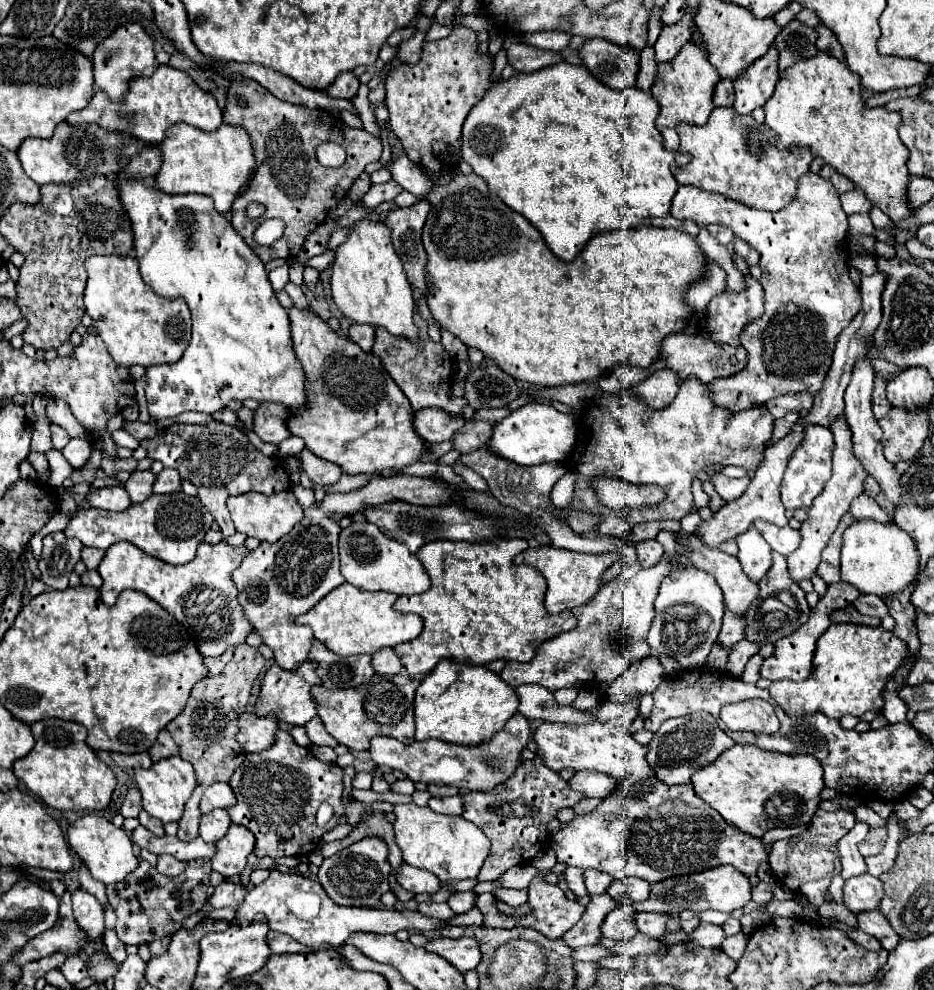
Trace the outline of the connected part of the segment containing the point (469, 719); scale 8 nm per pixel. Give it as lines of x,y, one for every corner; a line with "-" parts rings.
439,661
439,665
425,675
421,685
417,687
415,695
415,739
441,739
447,743
457,745
479,745
483,741
489,741
503,725
515,715
519,705
519,697
515,693
515,687
507,685
497,673
489,671
485,665
467,665
457,661

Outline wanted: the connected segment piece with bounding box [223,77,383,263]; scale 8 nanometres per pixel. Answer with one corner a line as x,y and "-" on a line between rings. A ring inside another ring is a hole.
231,77
231,83
227,87
227,107
223,111
223,121
227,125
243,127
253,143
253,153
259,167
249,181
245,193
233,203
231,223
263,263
279,257
285,259
289,255
297,255
303,249
305,237
325,221
327,211
333,209
347,195
353,181
363,173
363,169
369,163
377,161
383,153
383,143
379,137
367,133
365,129
347,127
343,119
333,111
307,109
303,105
277,99
257,81
245,77
-
237,95
243,95
247,99
247,107
241,107
237,103
-
323,141
335,141
347,151
347,161
341,167
327,169
317,161
315,149
-
249,203
263,203
267,207
265,215
259,219
251,219
247,215
-
273,217
285,221
285,235
277,243
261,247
255,243
253,233
265,219

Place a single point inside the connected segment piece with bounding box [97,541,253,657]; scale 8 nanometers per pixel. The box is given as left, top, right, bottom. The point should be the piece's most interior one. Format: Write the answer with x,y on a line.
201,596

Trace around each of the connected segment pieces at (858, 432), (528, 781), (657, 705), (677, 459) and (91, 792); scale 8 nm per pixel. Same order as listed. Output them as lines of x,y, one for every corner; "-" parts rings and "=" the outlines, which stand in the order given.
865,355
863,359
855,361
853,373
851,373
851,381
847,385
845,391
845,417
847,423
853,431
853,453
855,457
865,465
865,469
869,471
869,475
879,483
881,491
885,493
887,501
893,503
893,507
901,505
901,485
899,485
899,477
901,473
895,469
893,463
889,463
883,457
883,449
881,449
881,429
879,423
871,411
871,393
873,393
873,379
875,379
875,371
873,371
873,363
871,359
=
539,755
533,761
521,761
513,777
493,791
467,793
463,797
463,817
479,825
491,839
489,857
485,859
485,865
477,879
495,881
511,867
527,865
537,853
549,847
551,835
547,833
547,823
555,819
561,809
573,807
581,799
585,799
583,793
573,791
557,771
547,769
547,765
543,765
543,757
=
707,667
687,669
687,671
681,671
677,675
667,675
663,679
663,683
657,687
657,691
653,691
653,711
651,711
649,717
645,717
645,729
655,733
667,719
681,717
681,715
691,715
695,711
707,711
715,719
719,719
719,709
723,705
739,703
743,699
753,699
753,697
773,701
769,691
757,689
755,685
749,685
749,683
743,683
741,679
735,679
729,673
713,671
713,669
707,669
=
687,377
687,381
679,385
677,397
665,409
645,405
629,389
609,395
601,391
597,397
593,397
577,423
577,443
571,463
579,477
575,483
575,499
569,507
597,513
603,519
597,525
597,531
601,535
621,537
627,529
631,529
627,515
601,507
591,483
587,483
597,475
611,475
639,485
663,487
667,499
653,507
653,519
681,519
693,507
691,481
701,471
719,463
723,467
737,465
753,473
761,465
771,437
773,417
767,413
765,405
739,413
715,407
709,399
707,385
695,381
695,377
=
43,719
31,725
35,747
13,763
13,773
43,803
59,811
103,811
111,803
115,789
113,771
85,743
87,729
63,719

